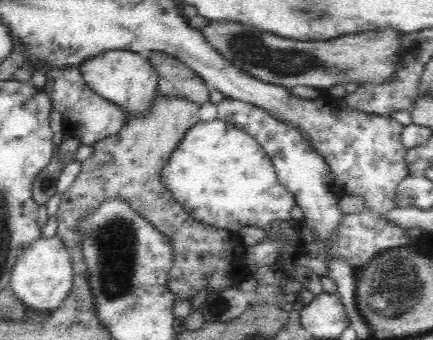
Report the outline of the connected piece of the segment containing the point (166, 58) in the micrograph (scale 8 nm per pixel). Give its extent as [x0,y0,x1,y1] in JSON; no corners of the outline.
[146,52,210,106]

